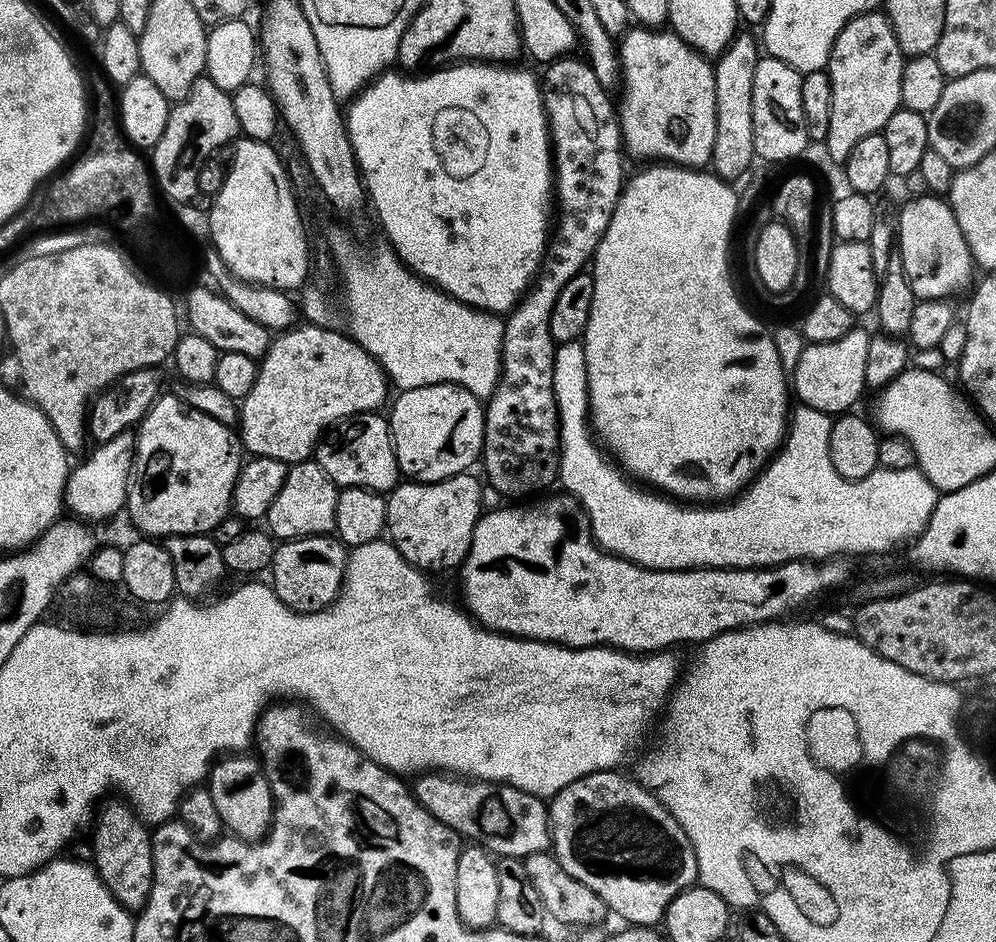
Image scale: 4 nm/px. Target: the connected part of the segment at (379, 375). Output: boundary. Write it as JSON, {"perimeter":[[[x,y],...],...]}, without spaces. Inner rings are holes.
{"perimeter":[[[304,322],[299,326],[293,326],[279,333],[279,335],[271,341],[268,351],[259,361],[254,386],[250,390],[250,394],[246,394],[242,403],[239,405],[238,440],[245,449],[248,447],[249,450],[252,451],[251,455],[253,457],[278,458],[282,463],[289,466],[303,464],[305,460],[309,459],[309,457],[315,453],[316,445],[320,443],[325,431],[331,428],[333,424],[337,424],[339,420],[345,420],[347,416],[353,416],[359,412],[376,412],[377,409],[379,409],[379,404],[382,403],[384,399],[386,399],[385,401],[389,399],[388,388],[390,389],[390,381],[388,377],[385,376],[383,368],[380,367],[379,360],[375,360],[366,349],[360,344],[357,344],[355,340],[343,331],[340,331],[341,333],[335,332],[334,329],[328,327],[329,326],[321,326],[311,322]]]}

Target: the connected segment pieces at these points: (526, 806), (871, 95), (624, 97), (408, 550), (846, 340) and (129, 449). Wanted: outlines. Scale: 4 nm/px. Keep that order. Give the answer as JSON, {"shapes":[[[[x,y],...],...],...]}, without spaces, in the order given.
{"shapes":[[[[429,771],[415,777],[416,800],[446,826],[456,831],[457,836],[467,838],[488,849],[497,857],[515,856],[523,858],[530,854],[546,852],[552,846],[552,823],[548,821],[549,805],[543,799],[526,790],[518,790],[509,784],[496,784],[493,780],[461,778],[455,774]]],[[[883,11],[863,12],[850,18],[846,26],[842,26],[838,38],[834,38],[832,43],[826,69],[828,81],[832,83],[832,97],[830,130],[826,130],[826,138],[822,141],[822,148],[828,151],[829,158],[836,163],[836,166],[843,165],[844,160],[850,158],[850,150],[854,150],[854,146],[862,142],[862,138],[884,129],[886,122],[890,122],[890,114],[894,114],[896,109],[901,107],[900,87],[905,63],[904,51],[896,41],[896,30]]],[[[643,26],[629,27],[628,31],[618,40],[618,51],[620,53],[620,74],[622,77],[622,89],[620,100],[618,96],[618,121],[620,123],[620,138],[622,147],[629,157],[637,156],[640,162],[663,162],[666,164],[678,164],[682,168],[703,169],[711,161],[714,150],[714,138],[716,137],[716,103],[714,102],[714,78],[716,69],[713,61],[696,51],[671,30],[657,30]]],[[[471,471],[459,472],[454,474],[450,478],[446,478],[442,482],[430,482],[429,484],[418,484],[415,482],[401,482],[392,489],[391,492],[387,493],[386,503],[388,506],[388,522],[386,525],[386,536],[387,539],[394,545],[398,550],[398,554],[402,554],[402,558],[406,562],[410,562],[415,566],[415,568],[420,569],[421,572],[425,574],[433,574],[432,572],[448,572],[451,570],[459,569],[460,565],[464,563],[466,557],[468,557],[468,551],[472,545],[472,539],[474,538],[474,526],[479,522],[482,515],[482,507],[480,508],[480,503],[483,502],[484,496],[480,493],[481,481],[475,480],[472,477],[473,473]]],[[[853,326],[846,334],[842,334],[842,338],[838,338],[838,342],[805,343],[798,362],[790,370],[790,388],[795,399],[797,396],[799,403],[805,408],[829,414],[844,414],[855,409],[852,407],[859,402],[860,395],[866,392],[866,354],[869,339],[869,333],[864,333],[860,326]]],[[[131,431],[114,434],[114,438],[104,444],[95,445],[90,456],[84,459],[77,467],[69,471],[67,482],[64,485],[64,504],[71,515],[88,522],[104,520],[125,507],[128,497],[129,474],[132,472],[133,454],[135,452],[135,437]]]]}

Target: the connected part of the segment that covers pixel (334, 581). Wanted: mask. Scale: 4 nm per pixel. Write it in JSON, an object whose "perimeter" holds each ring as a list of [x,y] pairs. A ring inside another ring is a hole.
{"perimeter":[[[303,536],[301,540],[277,543],[272,556],[270,583],[278,598],[296,612],[320,612],[329,608],[340,594],[344,584],[345,545],[339,539],[327,536]]]}

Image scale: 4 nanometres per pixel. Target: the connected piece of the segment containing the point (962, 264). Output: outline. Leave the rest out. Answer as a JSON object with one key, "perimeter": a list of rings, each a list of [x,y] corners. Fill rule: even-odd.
{"perimeter":[[[935,194],[925,195],[899,205],[898,253],[917,301],[948,300],[959,288],[967,286],[974,271],[973,256],[947,199]]]}

